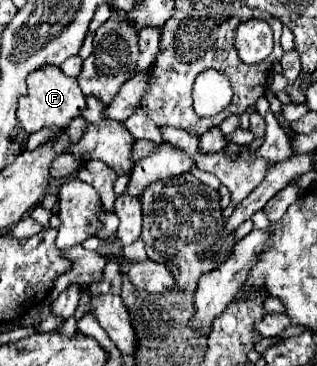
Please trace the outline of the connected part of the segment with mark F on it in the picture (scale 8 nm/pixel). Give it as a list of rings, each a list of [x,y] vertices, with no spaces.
[[[57,66],[37,68],[27,76],[27,86],[29,86],[29,94],[27,98],[19,100],[19,108],[17,108],[17,120],[21,122],[27,134],[33,134],[49,126],[65,126],[73,116],[85,110],[85,96],[77,80],[65,76]]]

